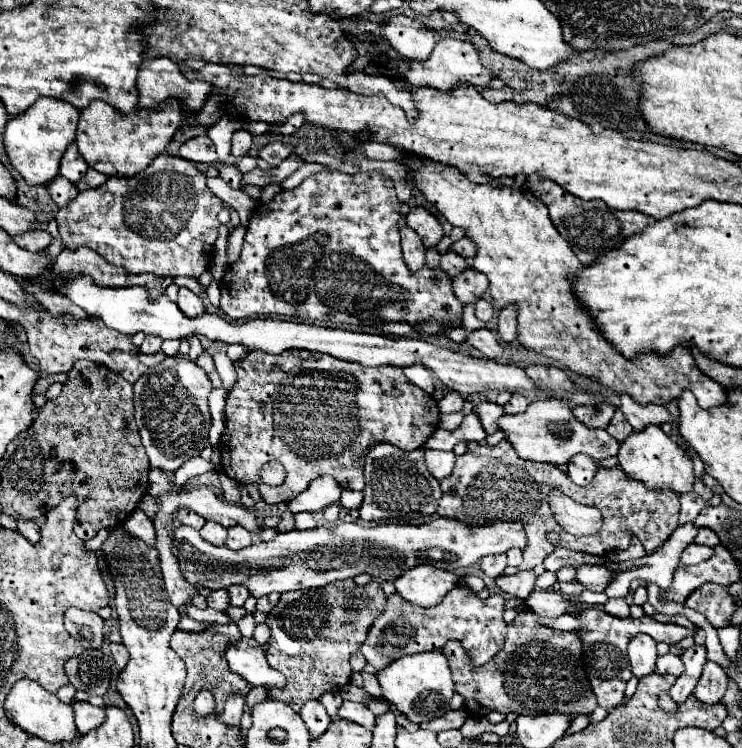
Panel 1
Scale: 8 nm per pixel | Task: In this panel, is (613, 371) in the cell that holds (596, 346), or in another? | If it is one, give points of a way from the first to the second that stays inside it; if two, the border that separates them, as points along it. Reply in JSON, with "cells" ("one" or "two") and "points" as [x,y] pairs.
{"cells":"one","points":[[612,358]]}

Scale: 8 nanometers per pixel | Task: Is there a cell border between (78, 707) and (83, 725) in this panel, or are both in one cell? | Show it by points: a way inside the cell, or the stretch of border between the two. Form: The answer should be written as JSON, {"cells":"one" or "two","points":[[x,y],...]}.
{"cells":"one","points":[[82,716]]}

